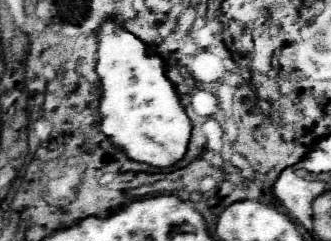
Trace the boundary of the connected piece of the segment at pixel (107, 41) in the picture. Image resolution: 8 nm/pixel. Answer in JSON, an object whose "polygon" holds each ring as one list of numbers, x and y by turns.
{"polygon":[[107,20,99,30,97,54,97,74,101,80,99,116,105,136,125,148,131,160,157,168,173,166,185,154,191,120,179,102,175,86,165,78,159,56,149,54,139,38,119,28,113,20]]}

